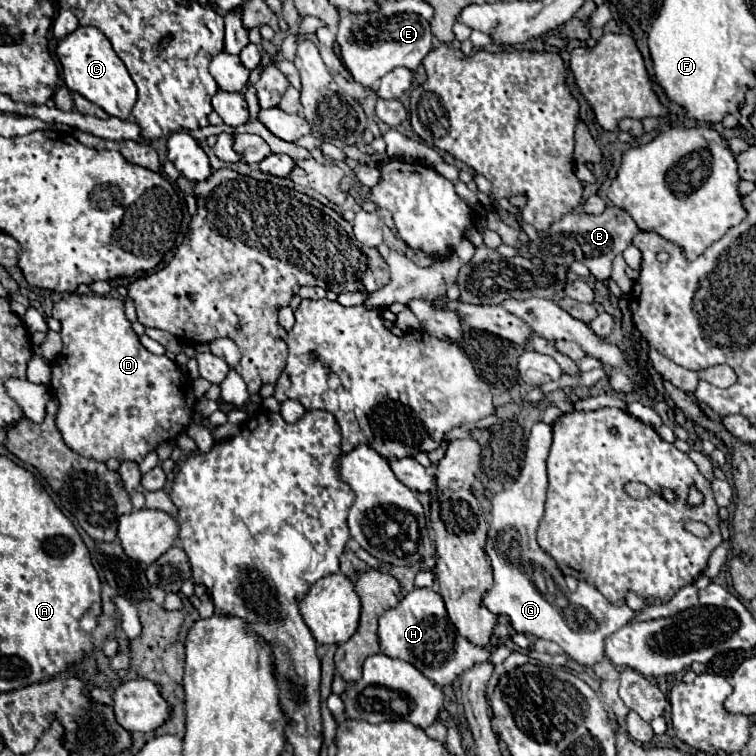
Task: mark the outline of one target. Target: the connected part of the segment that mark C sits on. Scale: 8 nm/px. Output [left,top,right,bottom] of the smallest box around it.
[56,26,136,120]

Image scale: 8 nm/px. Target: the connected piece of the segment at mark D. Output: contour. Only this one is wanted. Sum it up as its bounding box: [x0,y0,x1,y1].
[50,292,196,462]

